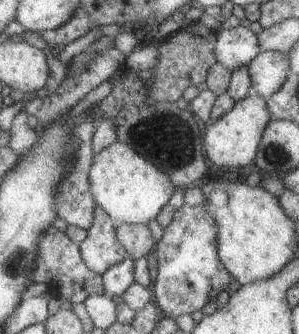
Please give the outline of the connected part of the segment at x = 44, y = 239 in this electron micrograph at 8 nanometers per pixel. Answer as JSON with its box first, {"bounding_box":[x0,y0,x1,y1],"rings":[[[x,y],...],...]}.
{"bounding_box":[34,225,106,307],"rings":[[[54,225],[41,236],[41,254],[37,260],[34,283],[45,283],[50,286],[52,292],[59,296],[65,296],[74,307],[81,304],[86,298],[95,294],[106,294],[104,289],[104,277],[100,273],[93,272],[84,260],[80,248],[69,240],[69,234],[59,230]]]}

